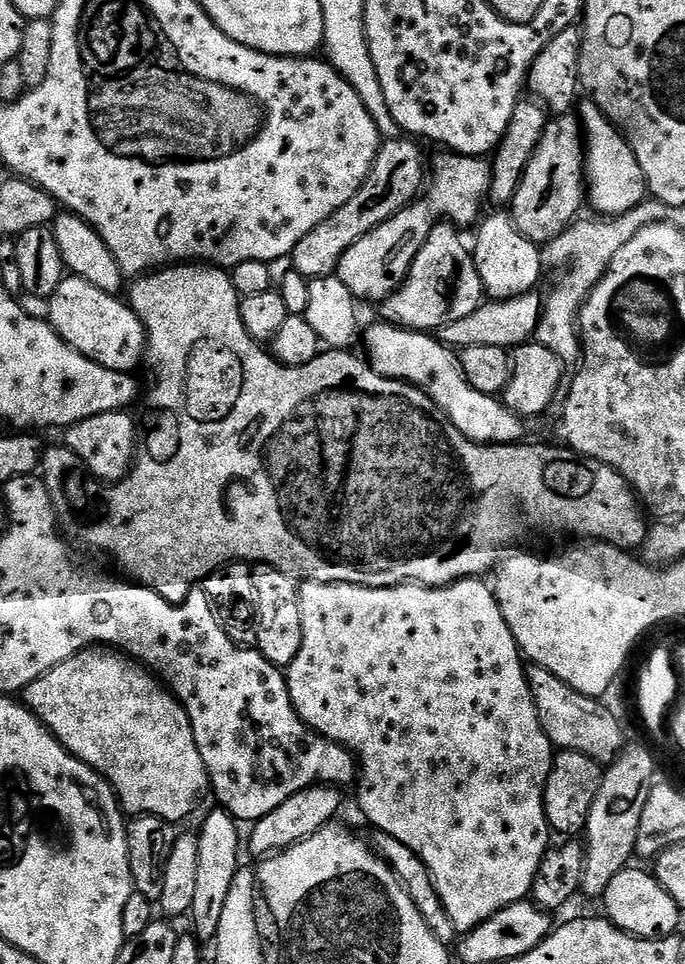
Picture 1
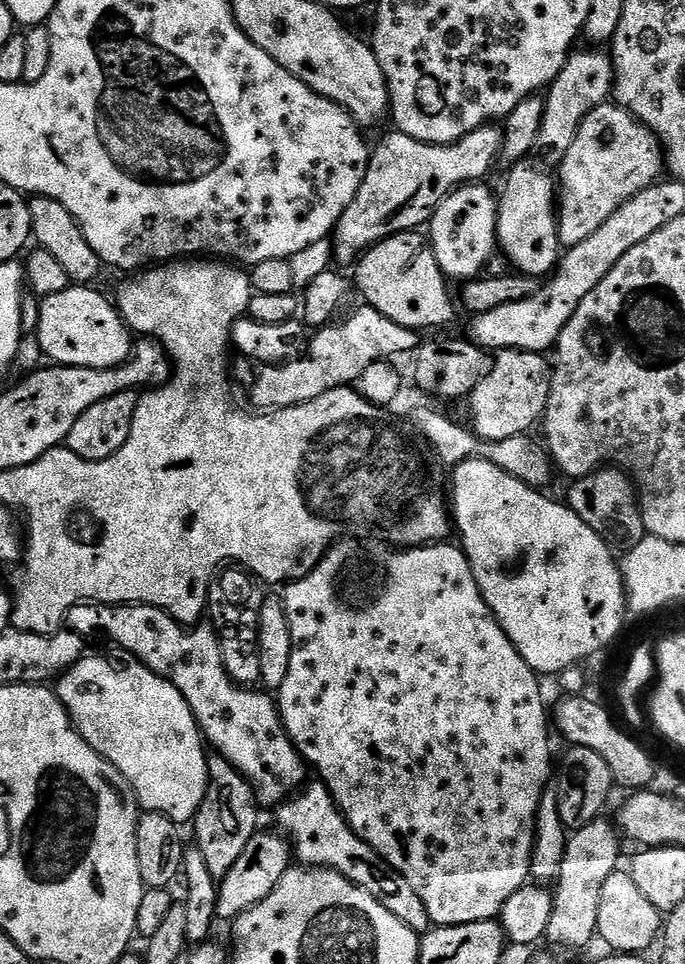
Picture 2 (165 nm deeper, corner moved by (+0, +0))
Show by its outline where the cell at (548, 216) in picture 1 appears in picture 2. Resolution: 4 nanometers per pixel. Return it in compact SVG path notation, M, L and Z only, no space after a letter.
M609 102L590 110L586 118L582 120L582 126L578 126L578 134L574 138L570 150L566 150L564 156L559 157L560 172L558 171L558 219L556 229L560 231L560 242L565 249L578 246L578 242L590 238L622 202L634 198L642 190L657 183L665 175L666 161L664 149L658 137L641 124L635 116L632 116L615 102Z

